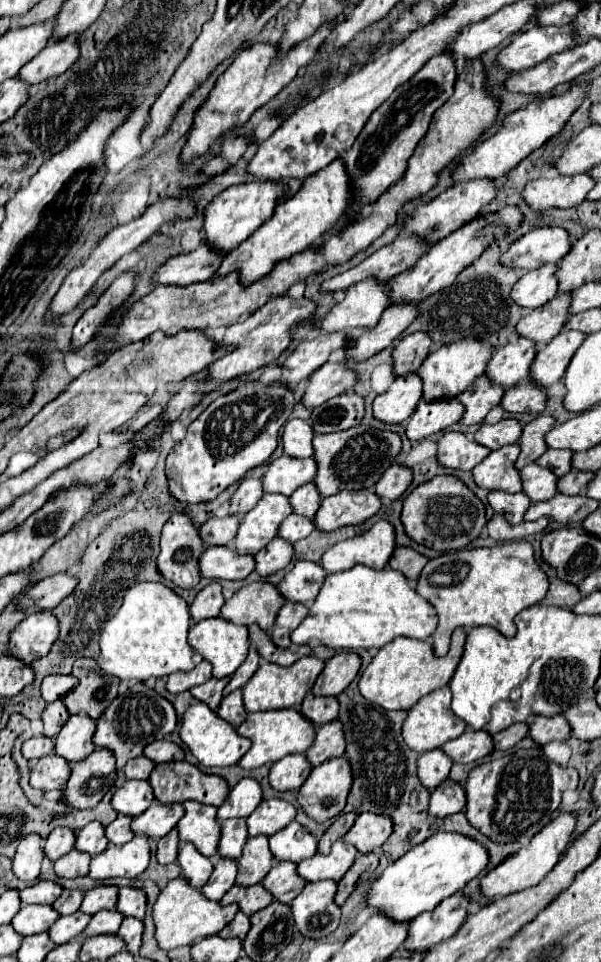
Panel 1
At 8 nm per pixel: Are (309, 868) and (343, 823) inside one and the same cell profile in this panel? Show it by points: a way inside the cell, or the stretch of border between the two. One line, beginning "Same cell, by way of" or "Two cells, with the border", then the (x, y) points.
Two cells, with the border (318, 852), (322, 854), (331, 852), (333, 843), (344, 838)

